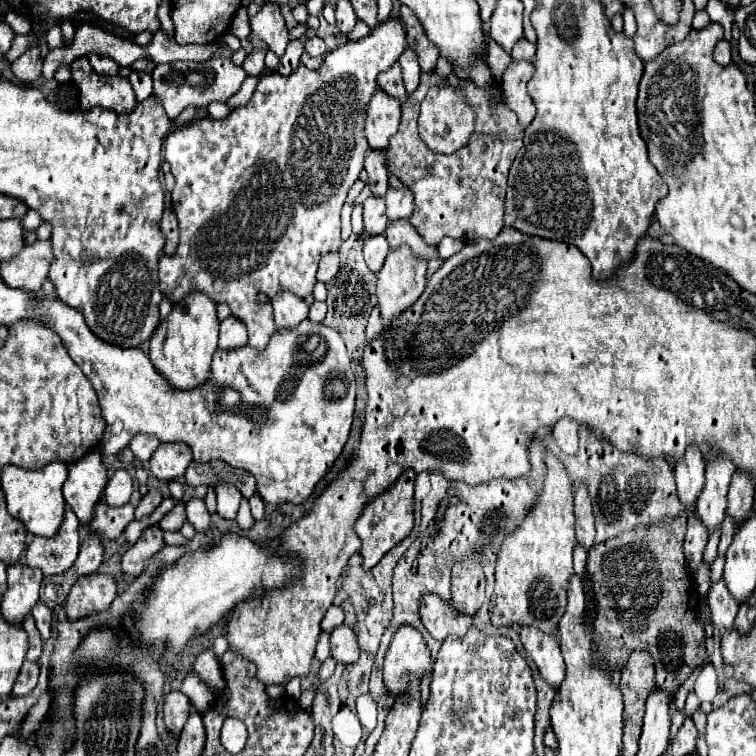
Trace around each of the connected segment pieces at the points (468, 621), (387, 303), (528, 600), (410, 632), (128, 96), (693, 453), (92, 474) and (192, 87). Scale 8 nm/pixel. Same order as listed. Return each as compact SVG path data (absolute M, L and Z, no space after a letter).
M424 595L420 603L420 617L428 633L436 641L444 641L446 637L462 637L472 627L472 617L462 615L450 607L450 603L444 603L438 595Z
M406 247L390 251L390 255L386 257L384 267L378 273L376 297L378 297L380 317L386 323L390 323L392 319L398 319L398 315L402 315L406 309L410 309L418 301L424 287L426 287L426 261L414 257Z
M546 457L548 473L544 491L528 513L524 523L506 537L500 547L496 563L496 585L490 603L490 621L494 627L538 627L544 633L556 631L568 599L568 583L572 569L574 537L574 487L566 475L562 463L554 457Z
M404 625L396 631L390 649L386 651L382 671L384 685L394 699L398 699L414 679L422 681L426 673L432 673L430 649L414 627Z
M74 61L70 71L70 83L78 87L78 109L88 111L92 107L104 107L118 111L118 115L134 111L138 101L126 77L98 75L88 61Z
M690 447L684 455L674 465L676 473L676 487L678 487L678 499L684 505L686 511L694 511L698 495L702 493L704 487L704 459L696 447Z
M98 449L88 451L82 459L68 465L68 479L64 483L64 499L82 523L88 523L94 505L106 487L106 467Z
M212 57L208 61L202 63L194 63L194 61L176 61L176 63L166 63L166 65L156 65L154 73L154 97L160 99L166 115L170 119L178 117L186 107L208 107L214 101L224 103L230 95L234 95L242 81L246 79L246 73L242 67L236 67L232 63L232 59L224 59L224 57Z

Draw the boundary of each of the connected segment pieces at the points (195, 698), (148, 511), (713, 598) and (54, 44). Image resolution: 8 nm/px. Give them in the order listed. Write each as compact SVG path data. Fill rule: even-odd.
M190 673L184 679L180 691L190 697L190 701L194 703L198 713L206 713L210 709L210 705L214 703L214 691L196 673Z
M150 489L150 491L142 497L142 501L138 503L138 507L136 507L136 521L152 515L152 513L156 511L156 507L160 505L160 501L162 501L162 493L160 493L158 489Z
M722 579L716 585L712 585L710 591L708 591L708 607L710 607L712 623L716 627L724 627L724 629L734 627L734 617L738 613L738 603L726 591Z
M58 25L51 27L47 31L46 42L50 50L64 46L64 37Z

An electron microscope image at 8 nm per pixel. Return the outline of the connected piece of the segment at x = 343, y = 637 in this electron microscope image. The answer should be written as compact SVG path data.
M342 625L338 629L332 631L330 635L330 647L332 647L332 657L336 659L336 663L342 663L342 665L352 665L354 661L358 661L358 655L360 655L360 649L358 649L358 643L356 643L356 635L350 627Z

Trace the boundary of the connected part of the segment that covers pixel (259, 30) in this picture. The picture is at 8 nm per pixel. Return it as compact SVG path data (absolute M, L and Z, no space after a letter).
M264 3L264 7L250 19L252 25L252 33L262 39L270 51L278 57L284 55L288 43L290 43L290 31L280 15L280 7L274 3Z

